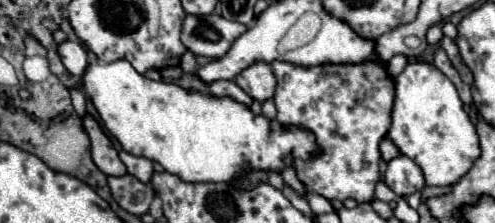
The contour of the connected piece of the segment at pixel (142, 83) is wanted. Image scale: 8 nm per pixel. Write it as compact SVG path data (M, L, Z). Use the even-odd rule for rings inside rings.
M117 60L117 62L109 62L109 64L91 62L91 64L87 66L87 72L83 74L83 90L85 90L85 94L91 98L93 106L97 108L97 112L99 112L99 116L101 116L101 120L103 120L107 132L119 140L119 144L123 146L125 152L135 154L135 156L143 156L143 158L147 158L147 160L155 160L155 162L159 162L167 172L177 174L177 176L179 176L181 180L185 180L185 182L231 182L231 180L239 178L239 176L243 174L243 170L249 168L249 166L281 172L283 168L293 166L293 160L295 160L295 158L303 158L303 160L305 160L305 158L309 158L311 154L317 152L315 138L313 138L311 132L299 130L299 128L295 128L295 126L281 126L277 120L267 120L263 114L257 116L257 114L253 114L247 106L243 106L243 104L239 104L239 102L235 102L235 100L231 100L231 98L213 98L213 96L199 94L199 92L187 92L187 90L183 90L181 86L177 86L177 84L173 84L173 82L165 82L165 80L155 82L155 80L149 80L149 78L141 76L127 60Z

